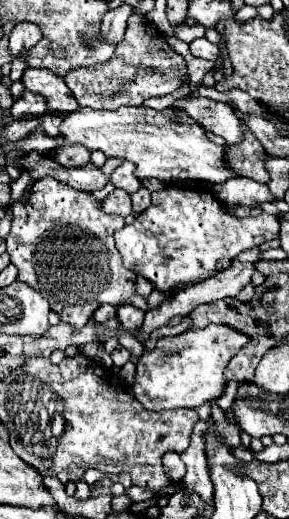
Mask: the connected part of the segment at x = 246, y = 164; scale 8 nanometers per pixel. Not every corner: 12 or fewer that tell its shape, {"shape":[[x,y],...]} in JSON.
{"shape":[[248,133],[228,147],[228,161],[242,177],[268,183],[266,151]]}

